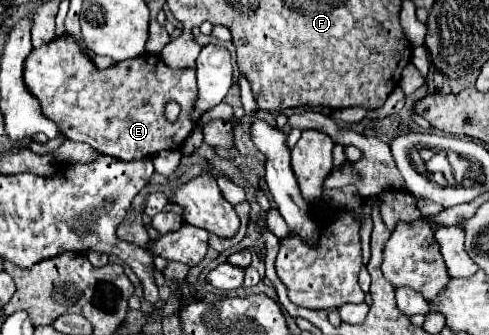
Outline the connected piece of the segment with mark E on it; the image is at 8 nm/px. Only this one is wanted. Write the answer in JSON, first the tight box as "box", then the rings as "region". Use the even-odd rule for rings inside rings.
{"box":[24,34,196,160],"region":[[[64,34],[48,44],[42,44],[40,48],[32,48],[28,60],[24,60],[24,84],[28,92],[32,92],[32,96],[40,100],[40,110],[44,112],[44,116],[56,122],[60,132],[68,140],[86,142],[96,152],[114,158],[136,156],[120,160],[142,160],[152,158],[160,150],[178,150],[194,128],[194,122],[188,118],[188,114],[196,102],[196,70],[172,70],[162,62],[160,56],[154,54],[142,54],[138,58],[118,62],[112,68],[98,70],[84,52],[84,48],[74,40],[74,36]],[[172,100],[180,104],[180,114],[176,122],[170,122],[164,114],[166,104]]]}

